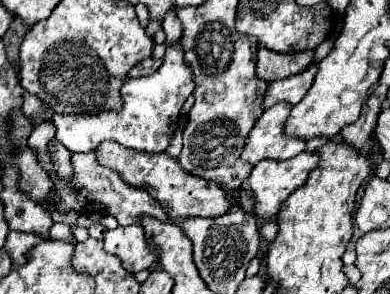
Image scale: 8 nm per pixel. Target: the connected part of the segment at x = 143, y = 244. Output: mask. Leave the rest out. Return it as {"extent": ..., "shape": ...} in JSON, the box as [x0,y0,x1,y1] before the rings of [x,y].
{"extent":[105,226,157,272],"shape":[[[117,226],[115,230],[107,230],[105,252],[121,258],[125,270],[139,272],[149,270],[157,264],[157,246],[151,246],[145,240],[145,232],[141,226]]]}

